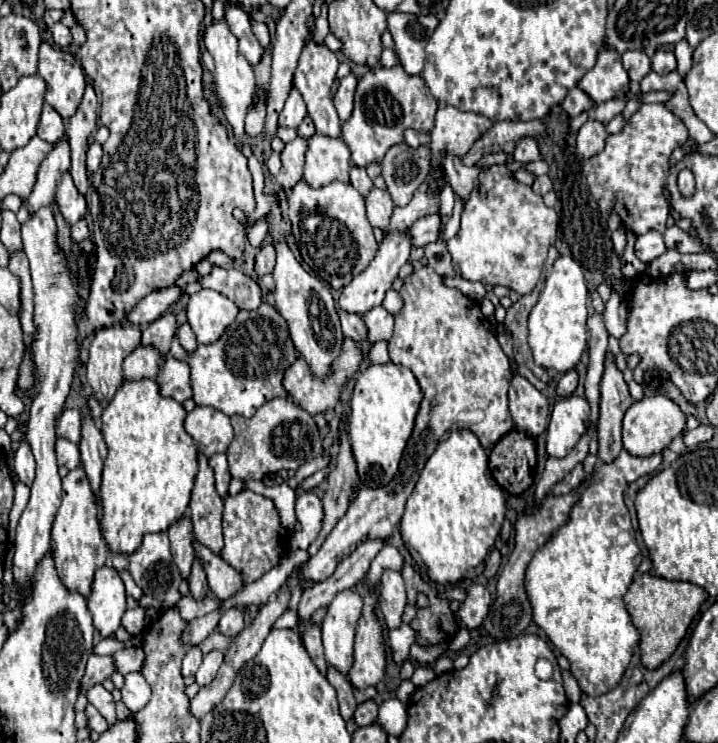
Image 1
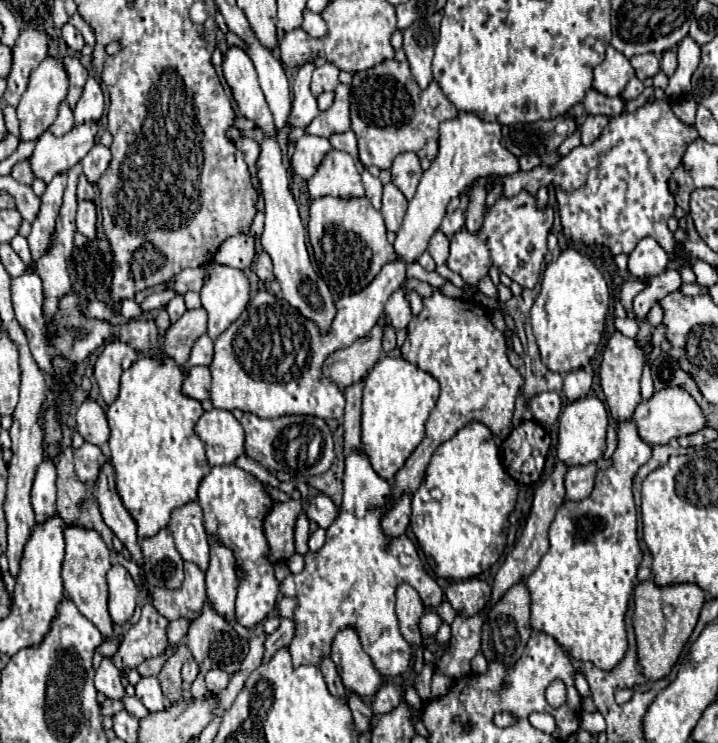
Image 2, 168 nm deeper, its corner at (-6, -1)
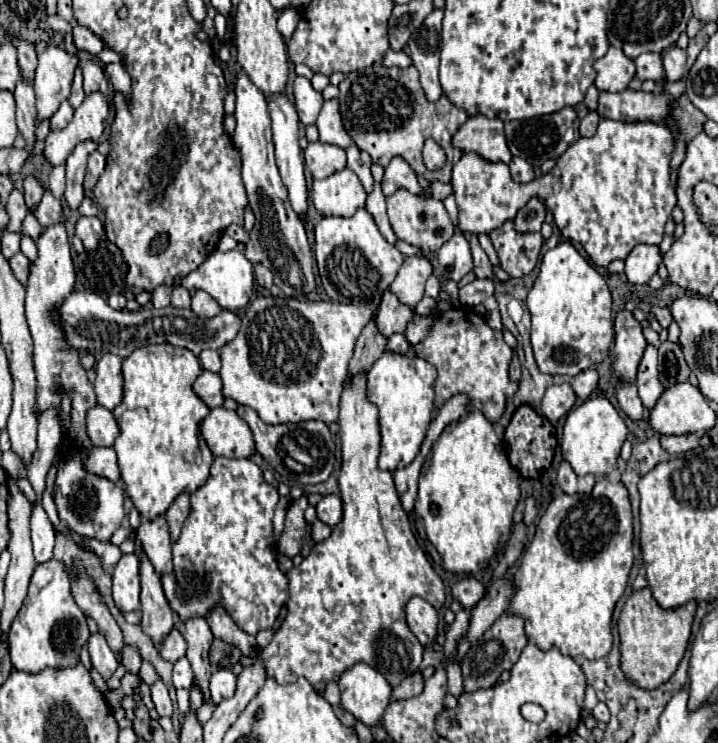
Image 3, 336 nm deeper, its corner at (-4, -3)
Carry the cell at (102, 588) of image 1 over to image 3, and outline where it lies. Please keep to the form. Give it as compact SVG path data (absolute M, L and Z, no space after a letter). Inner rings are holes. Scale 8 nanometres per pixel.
M124 554L112 570L112 592L122 612L140 606L140 558L136 554Z

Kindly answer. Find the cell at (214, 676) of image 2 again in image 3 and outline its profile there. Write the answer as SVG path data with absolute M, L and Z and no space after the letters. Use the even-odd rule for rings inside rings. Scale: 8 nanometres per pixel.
M216 670L210 678L210 692L214 704L222 702L224 698L232 698L236 690L236 676L232 670Z

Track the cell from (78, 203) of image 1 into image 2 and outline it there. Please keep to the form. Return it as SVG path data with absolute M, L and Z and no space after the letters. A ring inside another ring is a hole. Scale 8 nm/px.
M78 200L78 212L76 212L76 228L86 238L96 238L96 208L90 200Z

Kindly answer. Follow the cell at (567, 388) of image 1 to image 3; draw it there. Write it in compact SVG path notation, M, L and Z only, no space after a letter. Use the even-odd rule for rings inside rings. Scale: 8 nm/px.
M594 368L580 372L576 378L572 378L572 388L580 400L586 400L596 386L598 386L598 372Z

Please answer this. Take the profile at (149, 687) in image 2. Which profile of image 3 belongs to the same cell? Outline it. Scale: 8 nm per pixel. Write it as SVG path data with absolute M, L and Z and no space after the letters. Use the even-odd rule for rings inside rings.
M158 680L152 686L152 700L154 700L154 706L156 706L156 710L158 710L160 716L172 716L174 704L172 704L168 688L166 688L166 684L162 680Z

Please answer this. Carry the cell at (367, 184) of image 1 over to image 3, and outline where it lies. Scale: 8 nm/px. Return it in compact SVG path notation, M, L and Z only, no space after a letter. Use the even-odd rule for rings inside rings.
M374 184L374 192L368 194L368 200L366 200L366 210L372 214L380 234L390 242L390 244L396 244L398 242L398 236L392 232L392 226L388 222L388 216L386 216L386 198L382 194L382 188L380 184Z

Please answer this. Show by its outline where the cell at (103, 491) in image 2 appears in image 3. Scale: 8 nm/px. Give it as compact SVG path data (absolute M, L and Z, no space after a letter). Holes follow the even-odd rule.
M140 544L136 554L140 556L140 576L142 576L142 594L140 594L142 630L158 648L162 644L162 638L166 638L166 634L170 634L170 630L174 628L174 614L164 598L160 576L154 572L150 560L140 550Z

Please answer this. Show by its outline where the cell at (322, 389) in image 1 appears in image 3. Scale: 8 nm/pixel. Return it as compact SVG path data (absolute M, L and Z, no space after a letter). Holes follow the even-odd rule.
M386 290L382 304L380 304L380 310L378 310L378 316L376 316L378 330L384 336L392 336L394 332L404 332L408 322L414 318L414 314L416 312L412 306L398 302L398 296L394 292Z

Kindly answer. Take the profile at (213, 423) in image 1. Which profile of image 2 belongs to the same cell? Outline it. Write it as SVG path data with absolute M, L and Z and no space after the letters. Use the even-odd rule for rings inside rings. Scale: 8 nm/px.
M208 410L196 422L196 434L206 444L210 464L230 464L244 454L244 430L228 410Z

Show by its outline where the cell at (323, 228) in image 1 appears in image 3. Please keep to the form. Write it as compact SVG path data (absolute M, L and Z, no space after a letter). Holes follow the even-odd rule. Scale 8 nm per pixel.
M360 208L350 218L322 218L316 224L314 256L326 294L342 304L368 304L382 296L394 282L404 260L400 250L382 238L366 208Z

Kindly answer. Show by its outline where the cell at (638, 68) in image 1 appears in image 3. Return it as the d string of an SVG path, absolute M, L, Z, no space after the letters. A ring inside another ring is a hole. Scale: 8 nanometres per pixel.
M646 52L640 54L636 60L636 76L640 80L664 80L664 66L662 66L662 56L656 52Z

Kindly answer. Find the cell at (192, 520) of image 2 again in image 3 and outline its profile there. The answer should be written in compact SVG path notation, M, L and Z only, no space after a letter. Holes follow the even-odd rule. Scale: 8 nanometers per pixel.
M182 492L164 514L166 520L170 518L170 534L172 534L174 542L180 536L180 528L182 528L182 522L188 518L188 512L190 512L190 496L188 496L188 492Z

